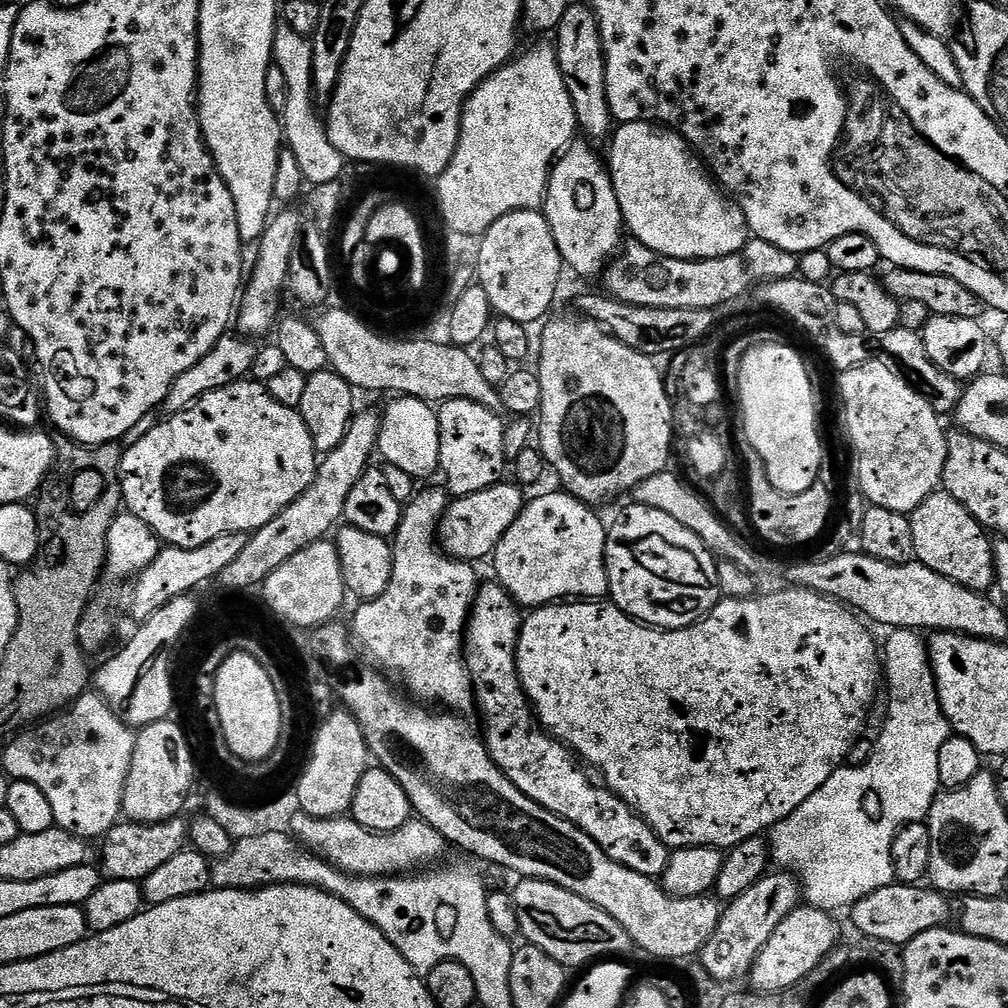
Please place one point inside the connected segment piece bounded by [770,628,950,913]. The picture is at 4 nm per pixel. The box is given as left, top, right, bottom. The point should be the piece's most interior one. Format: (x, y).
(838, 843)

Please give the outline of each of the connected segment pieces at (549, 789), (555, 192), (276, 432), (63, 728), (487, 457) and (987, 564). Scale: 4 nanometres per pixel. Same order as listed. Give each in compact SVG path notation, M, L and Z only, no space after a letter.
M491 583L479 585L476 600L472 603L472 613L468 618L464 642L464 658L468 662L468 673L472 675L474 700L478 705L478 712L480 708L481 714L484 715L485 728L484 732L482 731L482 739L488 745L489 758L504 771L510 782L514 782L514 786L518 786L518 790L522 790L522 794L526 794L526 798L538 802L538 806L578 826L590 838L594 838L594 842L598 842L600 849L614 862L643 876L663 877L670 855L668 845L656 837L652 827L640 816L635 815L621 796L616 796L599 783L591 784L587 774L583 772L585 769L576 768L578 760L572 749L560 743L555 736L548 735L540 727L516 669L516 647L522 623L521 609L506 589L501 588L499 583Z
M573 142L564 149L548 174L548 189L544 195L542 211L548 219L550 234L554 234L561 261L567 267L569 264L580 276L599 277L619 253L626 236L626 225L622 210L618 206L618 194L614 194L611 171L606 167L601 153L599 156L595 151L599 152L588 142Z
M251 378L237 380L235 384L219 388L198 398L192 407L161 419L140 442L131 442L127 447L123 449L120 458L120 495L123 507L138 518L142 518L142 522L146 522L150 530L154 530L154 534L161 542L174 548L206 546L206 542L219 536L230 536L233 532L249 534L257 532L262 526L266 526L266 522L270 522L270 518L286 510L290 502L297 500L310 487L314 482L318 467L318 453L314 446L314 438L310 438L310 430L306 430L306 422L300 417L299 411L290 406L282 406L282 402L278 402L278 398L269 394L263 383Z
M89 690L67 708L17 731L4 752L3 771L12 780L34 782L50 801L55 827L80 837L85 842L102 838L121 819L124 810L124 783L134 758L136 732L125 724L119 711L103 696Z
M445 400L439 405L440 417L440 472L444 476L443 483L453 497L478 494L490 486L501 483L503 472L506 472L506 461L502 450L505 421L496 417L491 408L482 406L473 400Z
M943 490L934 491L910 513L910 519L912 550L919 563L975 592L987 593L988 587L997 583L993 541L958 498Z

